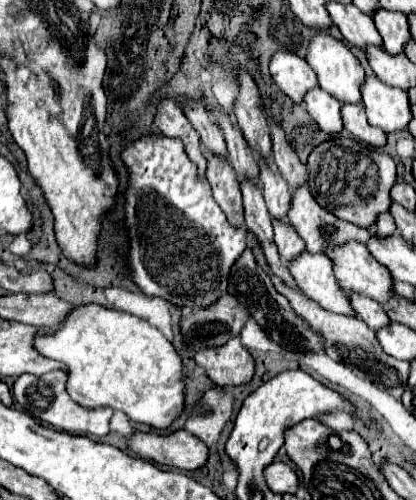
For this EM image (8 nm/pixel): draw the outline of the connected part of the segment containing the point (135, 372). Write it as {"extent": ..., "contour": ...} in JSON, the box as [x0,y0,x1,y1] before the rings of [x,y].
{"extent":[38,304,186,430],"contour":[[[84,304],[84,306],[78,306],[64,322],[58,330],[52,330],[48,336],[40,336],[38,338],[38,350],[42,354],[46,354],[48,358],[52,360],[60,360],[64,362],[70,372],[68,372],[68,392],[72,396],[74,402],[78,402],[80,406],[84,408],[102,408],[102,406],[110,406],[114,410],[120,410],[124,412],[132,422],[138,422],[138,424],[148,424],[152,428],[158,428],[158,430],[166,430],[170,428],[170,424],[184,412],[184,390],[186,390],[186,382],[184,382],[184,362],[182,362],[182,356],[176,352],[176,348],[168,342],[168,338],[156,328],[152,326],[148,320],[144,318],[138,318],[134,314],[128,314],[128,312],[114,312],[114,310],[108,310],[108,308],[102,308],[102,306],[96,306],[96,304]]]}

